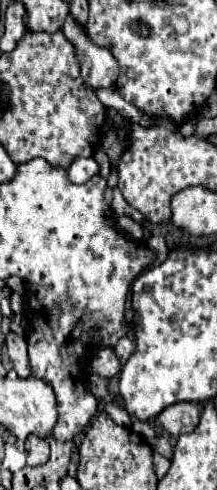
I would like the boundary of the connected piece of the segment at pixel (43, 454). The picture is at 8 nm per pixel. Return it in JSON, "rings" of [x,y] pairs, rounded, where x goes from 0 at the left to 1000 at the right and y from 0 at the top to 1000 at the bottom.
{"rings":[[[138,888],[120,896],[120,924],[129,924],[129,949],[203,949],[230,933],[230,908],[212,896]]]}

